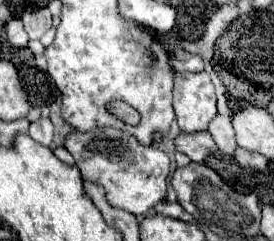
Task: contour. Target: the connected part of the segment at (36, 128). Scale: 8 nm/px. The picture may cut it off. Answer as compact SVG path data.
M39 119L39 121L35 121L35 123L31 123L31 129L29 129L29 135L37 141L37 143L41 143L41 145L51 145L51 141L53 141L53 123L49 121L49 119Z

